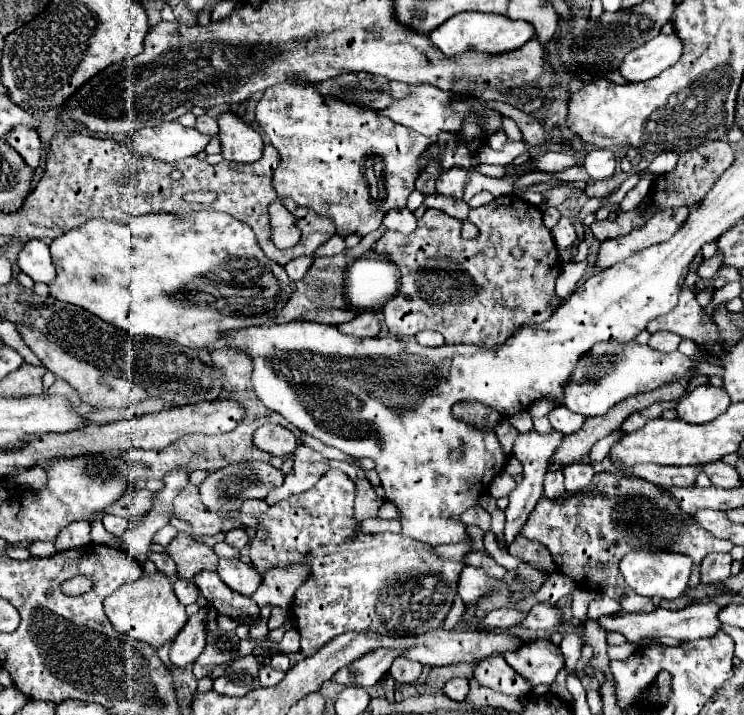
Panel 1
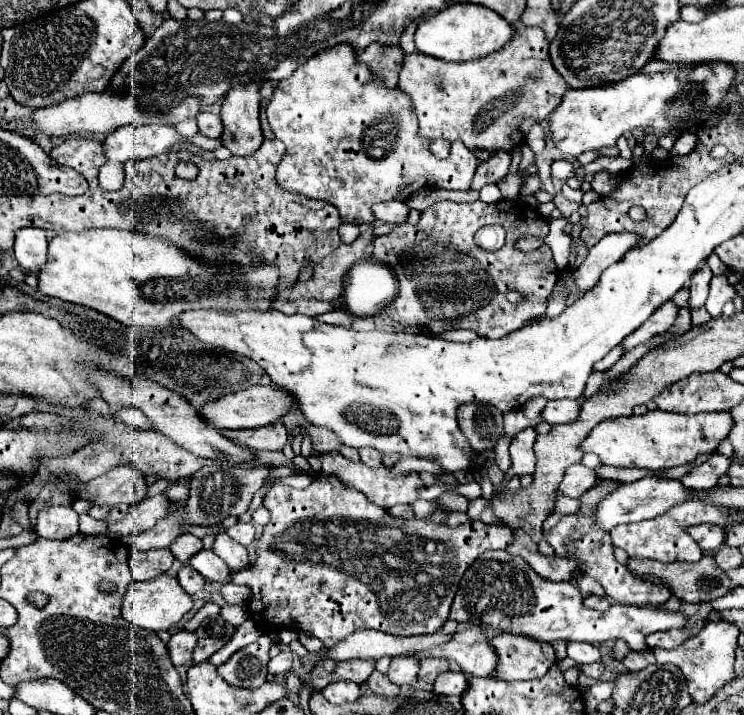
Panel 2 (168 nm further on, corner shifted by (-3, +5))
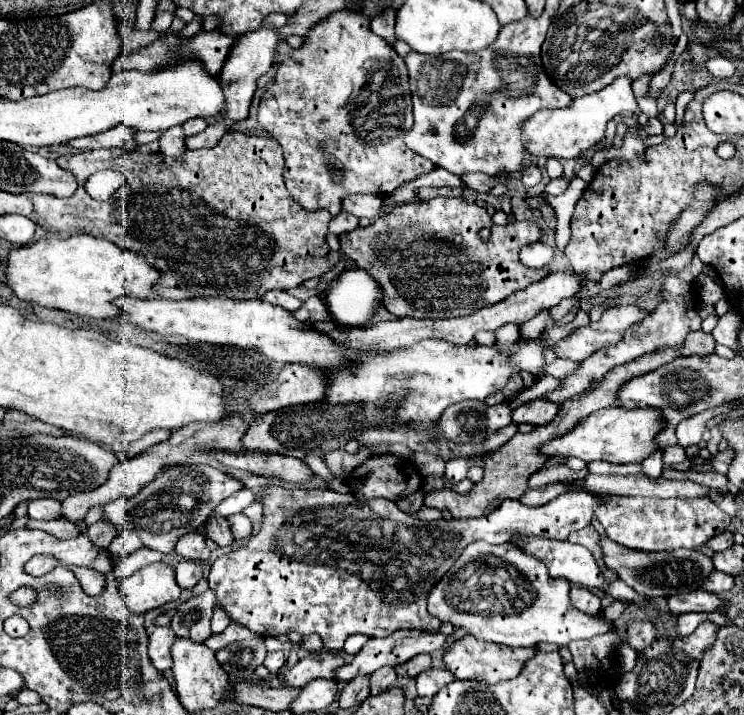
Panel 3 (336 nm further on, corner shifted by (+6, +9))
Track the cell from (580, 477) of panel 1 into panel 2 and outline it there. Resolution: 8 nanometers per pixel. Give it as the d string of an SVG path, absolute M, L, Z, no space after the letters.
M576 463L576 465L570 465L566 469L566 475L564 475L564 481L560 483L560 493L568 495L568 497L580 497L586 489L594 487L598 483L598 475L594 469L588 469L584 467L582 463Z

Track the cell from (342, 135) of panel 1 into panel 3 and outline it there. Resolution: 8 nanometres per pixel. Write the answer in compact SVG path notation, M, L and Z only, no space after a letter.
M341 9L311 27L303 47L291 49L281 41L275 55L279 63L275 83L261 95L259 125L283 147L285 185L291 197L307 211L327 209L331 215L337 215L345 195L387 195L399 185L435 169L429 159L403 143L405 133L413 125L407 65L393 45L371 31L369 23L371 19L357 9Z

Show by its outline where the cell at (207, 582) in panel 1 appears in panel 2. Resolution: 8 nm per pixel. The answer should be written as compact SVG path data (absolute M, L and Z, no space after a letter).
M200 551L198 555L194 555L190 559L190 567L194 567L206 581L214 581L218 585L230 583L232 577L226 563L222 563L222 559L218 559L212 551Z

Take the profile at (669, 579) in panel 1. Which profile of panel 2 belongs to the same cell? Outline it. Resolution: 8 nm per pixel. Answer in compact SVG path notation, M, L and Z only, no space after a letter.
M690 501L684 503L682 507L672 507L666 515L640 521L640 523L630 523L630 525L618 525L610 531L612 543L628 553L632 559L652 559L660 563L674 563L674 561L688 561L694 563L700 559L700 547L690 539L686 533L686 523L696 525L696 523L720 523L722 527L728 525L728 513L724 513L720 507L706 505L702 501Z

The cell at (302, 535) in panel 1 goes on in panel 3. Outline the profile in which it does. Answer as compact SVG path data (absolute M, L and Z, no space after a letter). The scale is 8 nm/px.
M269 485L261 499L263 523L259 533L243 547L213 561L209 587L215 591L215 609L223 609L233 623L263 637L277 637L289 631L299 635L319 633L327 651L343 651L345 639L355 633L385 637L397 629L437 631L441 621L425 609L425 595L429 595L433 583L449 571L469 543L479 539L505 543L515 535L565 541L571 531L579 531L591 523L593 507L597 507L599 499L599 495L589 495L587 491L565 491L545 507L525 507L515 499L505 499L485 517L427 523L403 513L391 499L367 501L331 489L309 491Z

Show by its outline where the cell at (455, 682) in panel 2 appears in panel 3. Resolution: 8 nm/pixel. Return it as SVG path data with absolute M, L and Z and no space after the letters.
M435 667L427 669L427 671L423 671L423 673L419 673L415 677L415 681L417 681L417 693L421 697L433 697L439 689L449 685L453 679L455 677L447 669L435 669Z

